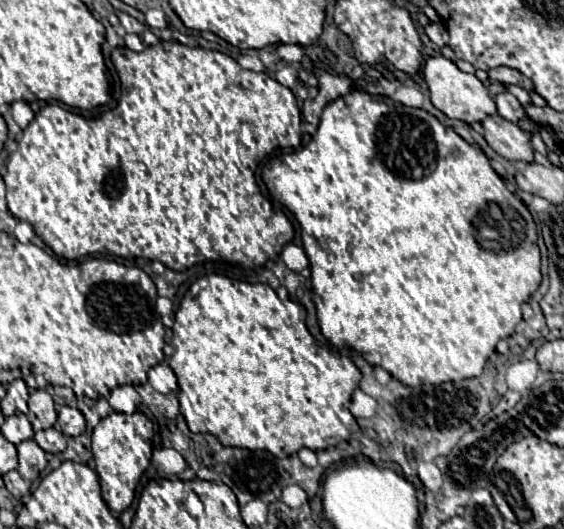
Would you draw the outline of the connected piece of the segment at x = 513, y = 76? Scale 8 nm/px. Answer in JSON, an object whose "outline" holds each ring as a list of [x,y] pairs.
{"outline":[[[499,66],[499,68],[489,70],[489,78],[491,78],[491,80],[497,80],[497,82],[501,82],[501,84],[517,84],[517,86],[529,90],[529,92],[535,92],[533,82],[531,82],[527,76],[523,76],[519,70],[507,68],[507,66]]]}

